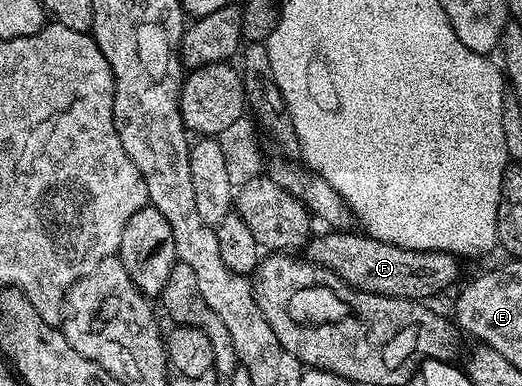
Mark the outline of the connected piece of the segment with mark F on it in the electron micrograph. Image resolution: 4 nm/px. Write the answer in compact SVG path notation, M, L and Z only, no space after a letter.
M327 230L324 233L320 240L312 239L306 245L306 255L312 264L329 269L358 292L427 302L430 296L445 291L459 276L461 260L451 252L405 249L379 241L359 230Z

